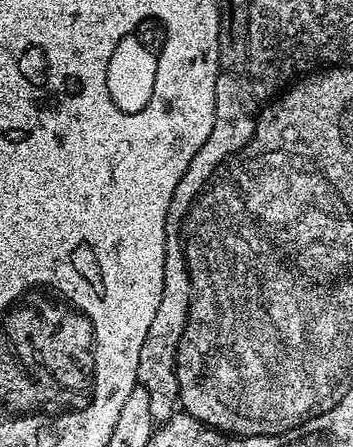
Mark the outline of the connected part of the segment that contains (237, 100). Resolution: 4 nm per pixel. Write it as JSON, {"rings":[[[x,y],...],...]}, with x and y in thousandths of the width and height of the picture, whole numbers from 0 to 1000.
{"rings":[[[626,163],[606,181],[606,282],[595,289],[595,306],[561,342],[550,342],[550,360],[527,369],[527,387],[516,387],[516,405],[504,405],[504,423],[493,423],[493,441],[482,441],[482,468],[470,477],[470,557],[465,559],[465,617],[459,620],[459,673],[448,673],[448,694],[436,700],[436,718],[425,718],[425,738],[414,745],[414,763],[402,763],[402,790],[391,790],[391,857],[425,879],[425,924],[445,949],[467,946],[487,928],[501,926],[510,881],[504,879],[504,843],[499,841],[499,801],[504,799],[504,763],[516,763],[516,745],[527,736],[533,694],[544,680],[544,624],[533,617],[533,588],[521,579],[521,539],[516,501],[530,492],[544,456],[567,443],[569,427],[589,414],[589,403],[654,347],[683,338],[720,306],[725,262],[731,255],[728,215],[717,213],[705,188],[677,168]]]}

